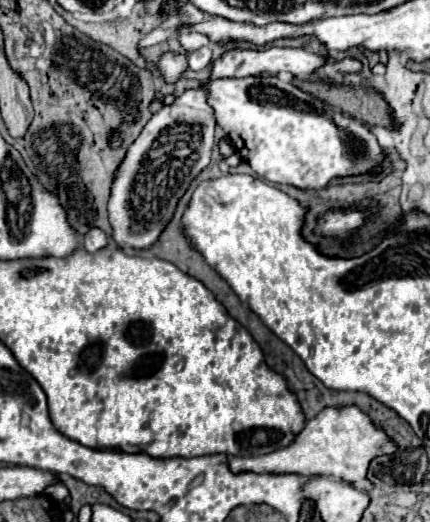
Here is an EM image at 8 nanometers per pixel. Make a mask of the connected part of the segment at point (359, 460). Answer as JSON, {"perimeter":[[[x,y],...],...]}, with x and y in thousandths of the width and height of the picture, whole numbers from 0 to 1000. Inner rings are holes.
{"perimeter":[[[800,780],[800,784],[753,784],[730,803],[712,810],[712,818],[684,837],[674,856],[656,856],[647,864],[633,864],[628,872],[600,872],[600,875],[530,875],[530,895],[544,902],[544,910],[563,902],[591,902],[591,906],[688,906],[688,910],[758,910],[772,918],[800,918],[823,925],[833,937],[856,941],[865,929],[851,918],[851,902],[860,891],[860,879],[874,872],[916,872],[921,852],[916,845],[893,830],[879,826],[860,799],[837,787],[833,780]]]}

